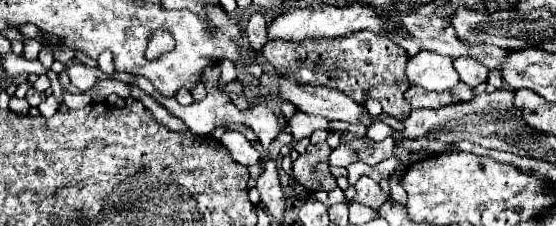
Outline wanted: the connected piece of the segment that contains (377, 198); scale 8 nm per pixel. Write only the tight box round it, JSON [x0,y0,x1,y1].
[355,177,387,209]

